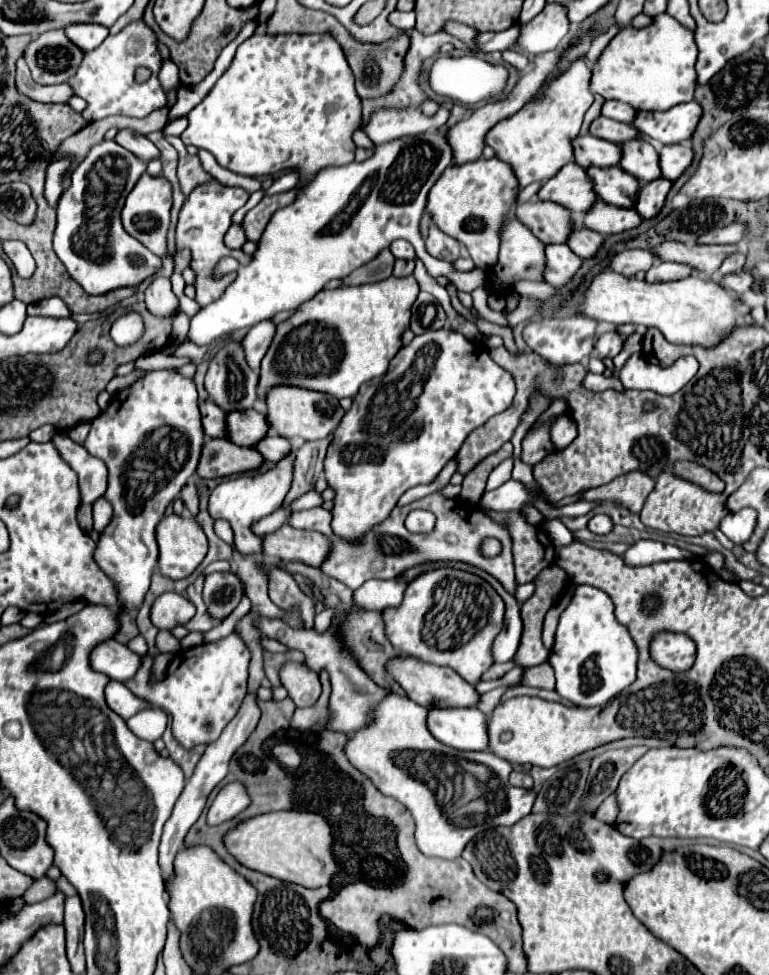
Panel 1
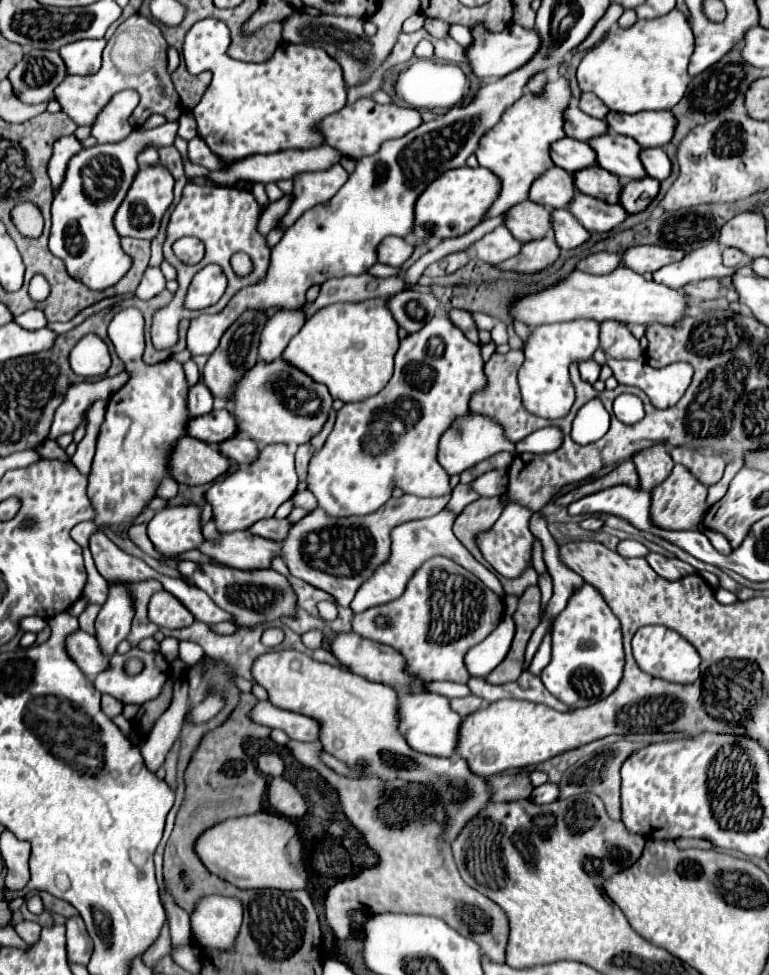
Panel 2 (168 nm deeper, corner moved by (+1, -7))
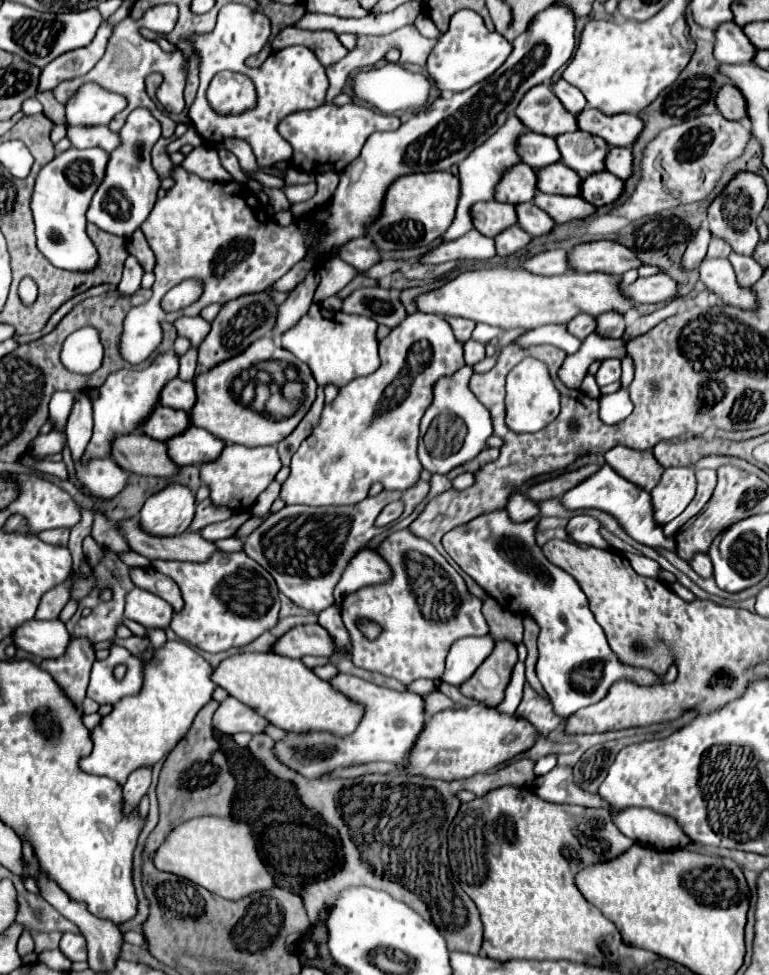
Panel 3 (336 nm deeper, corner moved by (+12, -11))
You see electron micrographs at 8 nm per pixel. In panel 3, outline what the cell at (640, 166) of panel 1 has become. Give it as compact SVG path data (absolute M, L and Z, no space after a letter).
M577 130L571 134L561 134L555 140L561 152L561 162L583 178L607 170L605 158L609 154L609 144L603 138Z

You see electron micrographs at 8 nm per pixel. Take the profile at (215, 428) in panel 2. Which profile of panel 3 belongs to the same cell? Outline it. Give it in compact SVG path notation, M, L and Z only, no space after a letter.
M157 406L157 412L147 420L141 432L147 436L153 436L155 440L169 440L173 436L183 434L189 426L191 426L191 418L187 412Z

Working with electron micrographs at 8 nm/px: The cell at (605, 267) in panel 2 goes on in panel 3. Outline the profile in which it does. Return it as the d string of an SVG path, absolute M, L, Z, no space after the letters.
M549 250L549 252L543 252L543 254L529 258L523 264L523 268L533 274L547 274L547 276L567 274L571 270L569 254L565 250Z

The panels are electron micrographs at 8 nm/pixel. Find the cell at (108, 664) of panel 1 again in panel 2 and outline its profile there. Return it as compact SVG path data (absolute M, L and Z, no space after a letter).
M84 630L72 632L72 636L68 636L64 648L66 648L68 656L78 664L78 668L90 678L108 668L108 658L100 652L96 638L86 634Z

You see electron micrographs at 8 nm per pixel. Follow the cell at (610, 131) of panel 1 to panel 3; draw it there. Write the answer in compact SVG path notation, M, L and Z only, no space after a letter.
M537 84L537 88L531 88L523 96L515 114L531 132L551 138L579 130L577 118L565 110L561 100L551 92L547 84Z

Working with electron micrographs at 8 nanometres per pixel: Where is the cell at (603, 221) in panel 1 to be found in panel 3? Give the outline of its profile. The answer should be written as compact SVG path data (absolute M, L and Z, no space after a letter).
M543 194L533 200L541 210L545 210L557 224L569 224L575 220L585 220L597 212L593 204L579 196L551 196Z

